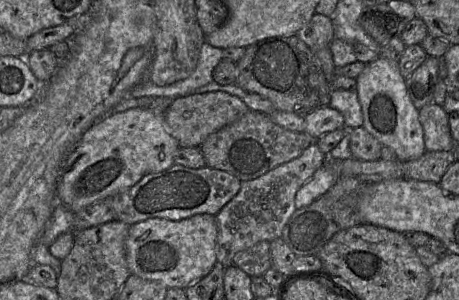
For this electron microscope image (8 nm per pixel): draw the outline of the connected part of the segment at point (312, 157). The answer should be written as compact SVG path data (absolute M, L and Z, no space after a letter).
M313 142L295 159L275 167L256 179L243 181L239 192L215 215L217 263L229 267L233 265L233 258L238 252L260 241L271 242L280 238L285 225L297 209L296 193L326 160L327 155Z

